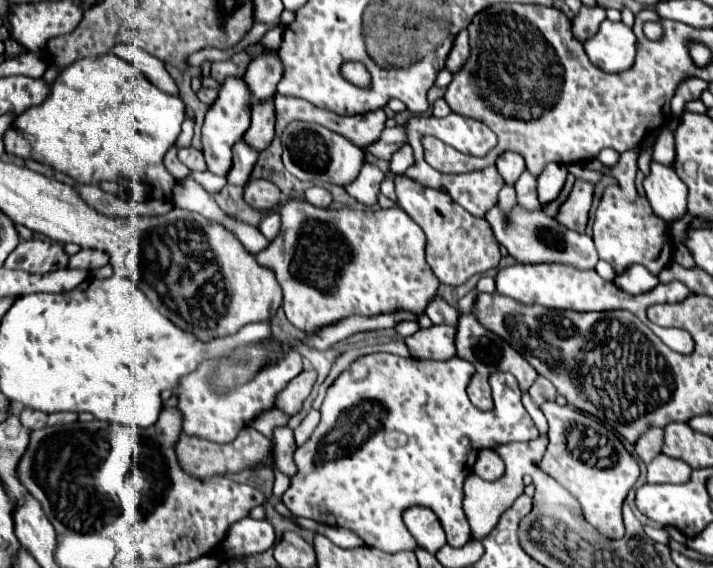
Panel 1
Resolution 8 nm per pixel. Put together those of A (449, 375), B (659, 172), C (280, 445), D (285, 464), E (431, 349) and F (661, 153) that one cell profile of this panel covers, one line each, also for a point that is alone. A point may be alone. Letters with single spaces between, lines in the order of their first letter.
A
B
C D
E
F

